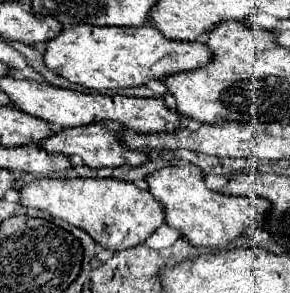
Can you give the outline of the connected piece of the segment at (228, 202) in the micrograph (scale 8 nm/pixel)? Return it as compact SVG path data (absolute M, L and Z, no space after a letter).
M185 164L183 168L165 166L149 174L145 180L149 184L149 192L165 208L167 226L181 230L183 238L193 246L225 246L227 242L237 238L245 228L263 224L263 218L269 212L269 202L263 198L227 196L209 190L203 182L203 172L193 164Z

